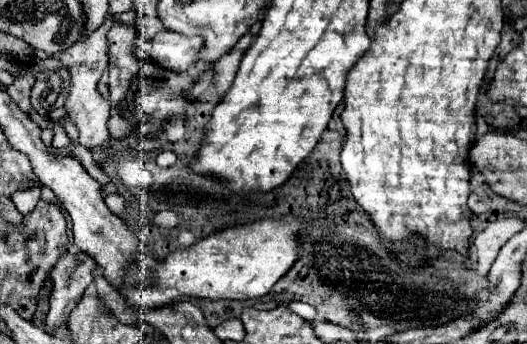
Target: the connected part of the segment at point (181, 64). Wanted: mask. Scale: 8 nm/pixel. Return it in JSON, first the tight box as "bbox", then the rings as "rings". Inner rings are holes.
{"bbox":[139,31,203,71],"rings":[[[163,31],[151,39],[149,51],[139,51],[141,57],[151,57],[155,63],[173,71],[187,71],[197,63],[203,49],[203,37],[185,37],[175,31]]]}

